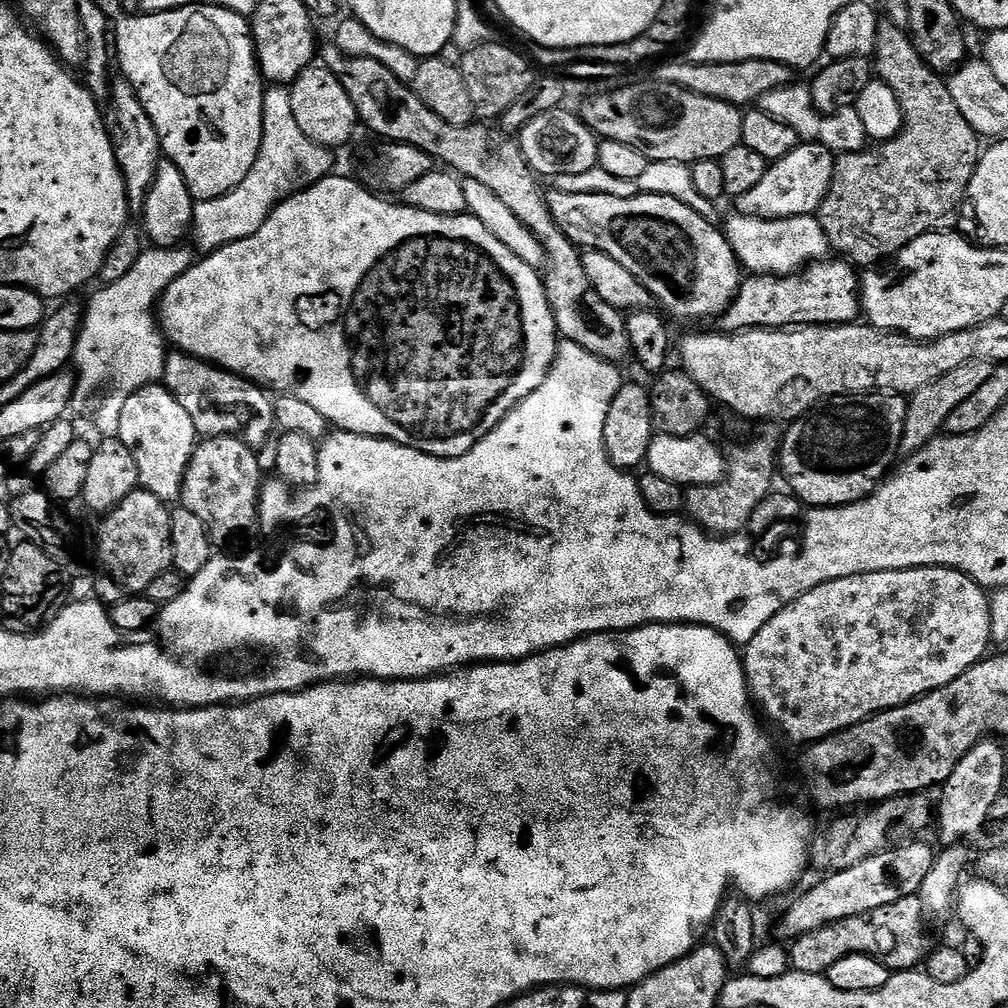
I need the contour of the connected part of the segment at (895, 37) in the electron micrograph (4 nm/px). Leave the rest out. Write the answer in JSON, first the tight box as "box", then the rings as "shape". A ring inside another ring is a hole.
{"box":[818,19,982,266],"shape":[[[881,19],[878,26],[878,44],[874,53],[874,72],[879,79],[890,86],[890,90],[894,90],[894,94],[898,98],[900,108],[904,112],[904,127],[893,140],[886,140],[877,143],[875,146],[868,146],[863,152],[841,152],[836,156],[836,177],[832,183],[832,188],[828,191],[828,197],[822,202],[818,219],[822,230],[828,238],[829,245],[833,249],[836,248],[841,257],[847,258],[853,265],[868,264],[864,266],[876,266],[879,260],[895,257],[896,253],[901,252],[906,245],[914,242],[914,238],[918,238],[927,232],[938,232],[941,230],[952,230],[956,224],[956,207],[960,203],[965,203],[968,195],[968,183],[974,174],[976,164],[980,161],[982,151],[981,137],[976,135],[976,131],[970,126],[970,122],[966,122],[966,118],[962,118],[962,110],[958,110],[958,105],[954,102],[954,98],[950,98],[950,90],[948,89],[947,79],[941,73],[935,72],[928,63],[922,58],[922,54],[918,54],[918,50],[914,46],[911,35],[905,29],[894,26],[891,20]]]}

